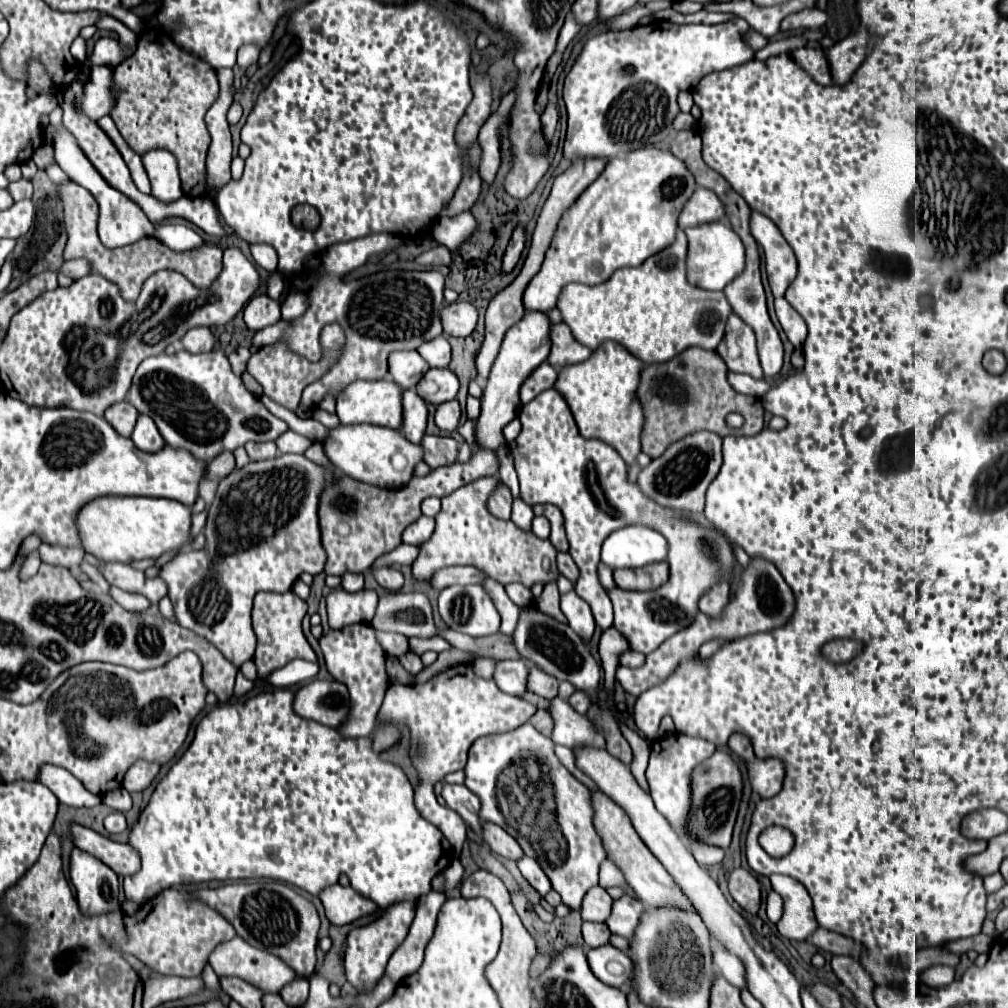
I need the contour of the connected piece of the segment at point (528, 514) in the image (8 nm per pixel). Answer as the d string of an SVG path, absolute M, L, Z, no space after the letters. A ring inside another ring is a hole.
M520 497L514 499L512 503L512 521L520 527L520 529L530 529L530 523L532 523L532 507L528 503L524 503Z

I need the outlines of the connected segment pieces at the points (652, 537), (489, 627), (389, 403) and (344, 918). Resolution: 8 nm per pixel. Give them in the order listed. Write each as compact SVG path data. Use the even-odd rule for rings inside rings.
M622 527L612 531L602 545L602 563L614 569L636 569L666 561L668 541L648 527Z
M450 585L440 591L438 607L444 623L472 637L488 637L500 629L500 613L482 585Z
M354 381L342 395L336 399L336 415L340 417L342 425L358 425L358 423L370 423L370 425L382 425L390 429L402 427L404 421L404 407L402 407L402 389L390 381Z
M334 885L322 891L320 901L324 905L326 917L332 925L348 925L364 915L370 915L378 909L378 905L358 893L352 891L352 887Z

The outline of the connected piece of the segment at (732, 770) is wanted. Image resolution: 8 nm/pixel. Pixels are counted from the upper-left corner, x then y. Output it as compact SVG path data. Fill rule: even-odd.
M716 751L706 763L694 769L694 819L690 819L690 823L694 823L694 833L700 839L724 849L730 845L738 807L742 803L742 789L744 783L738 763L726 751Z

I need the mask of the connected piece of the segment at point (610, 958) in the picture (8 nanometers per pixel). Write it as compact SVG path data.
M606 945L596 947L586 953L592 973L606 985L624 989L634 973L634 961L620 949Z

